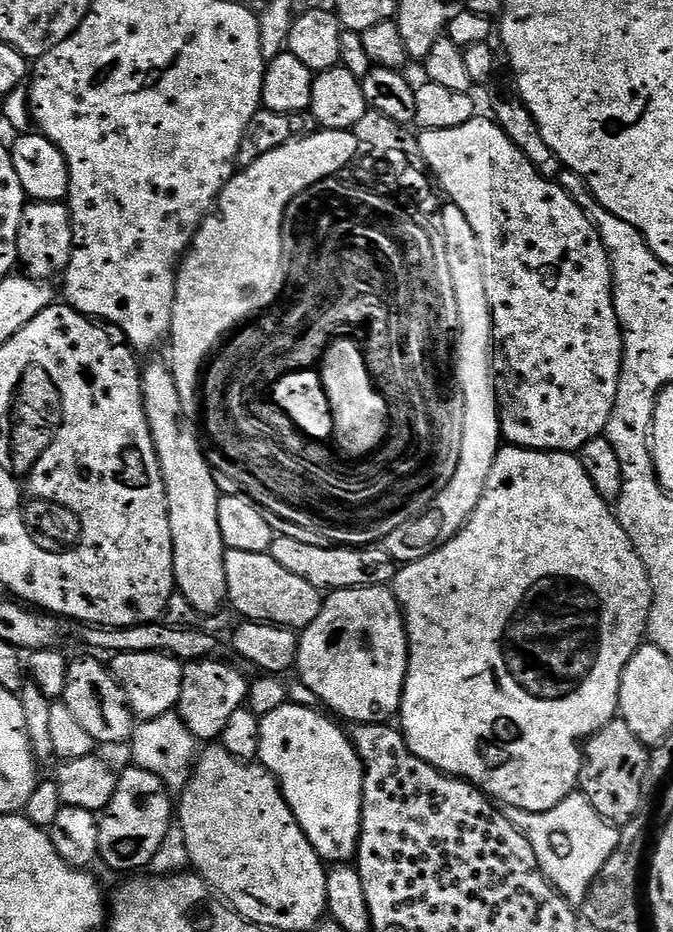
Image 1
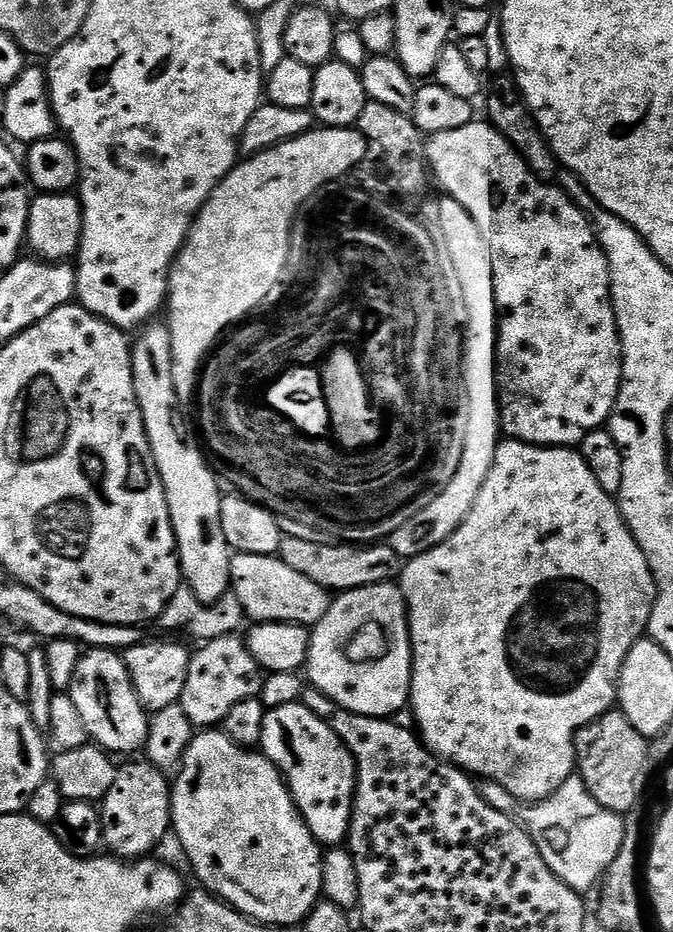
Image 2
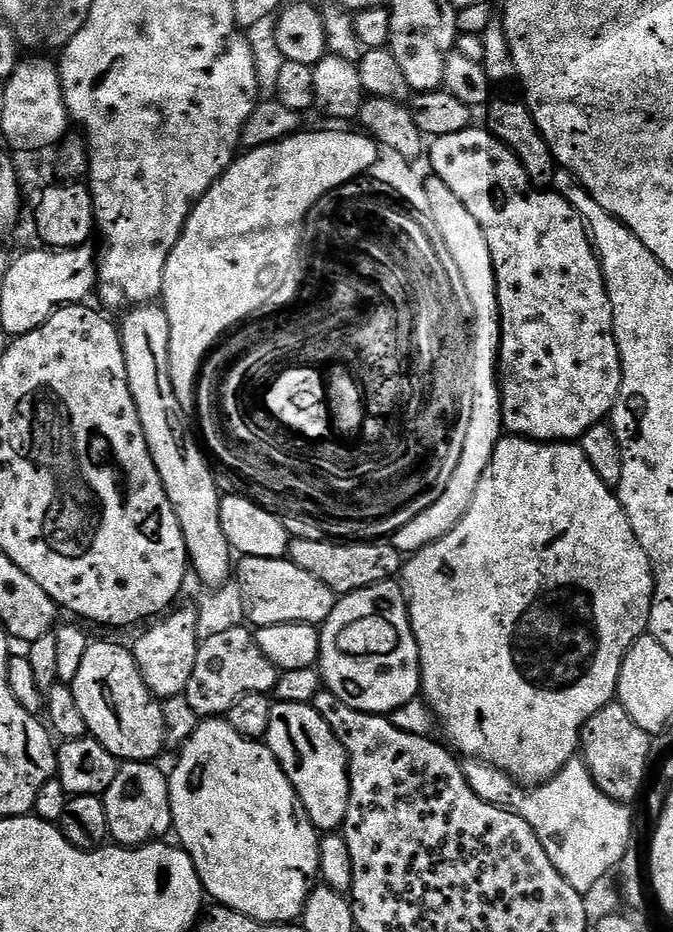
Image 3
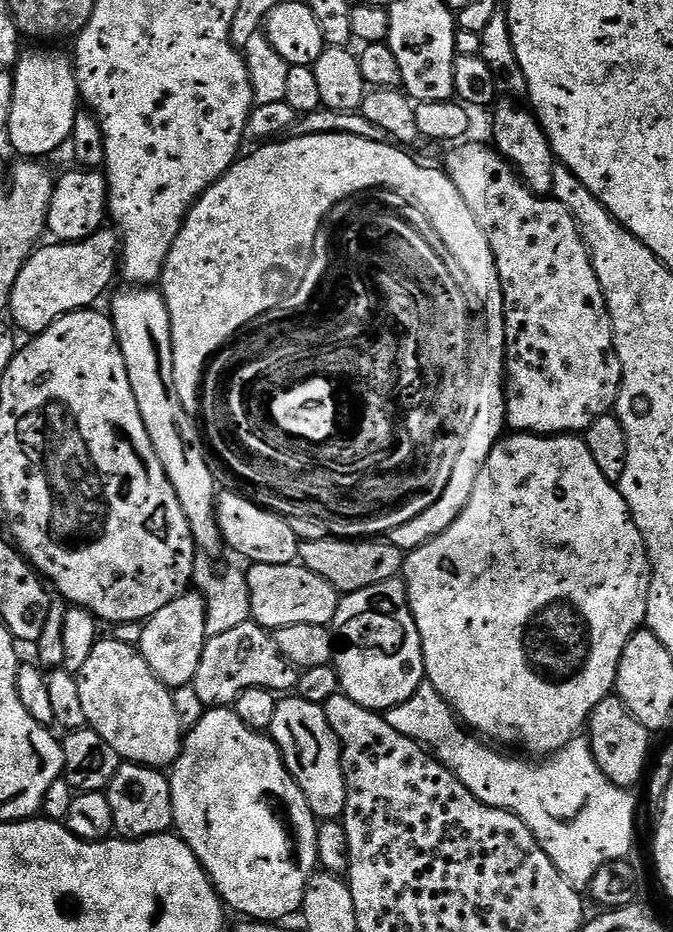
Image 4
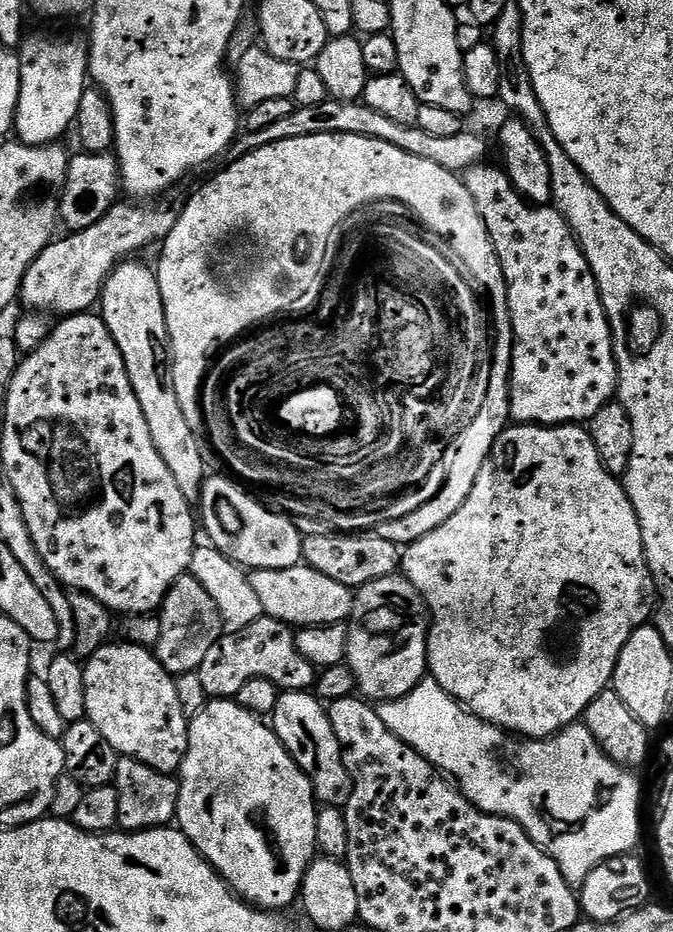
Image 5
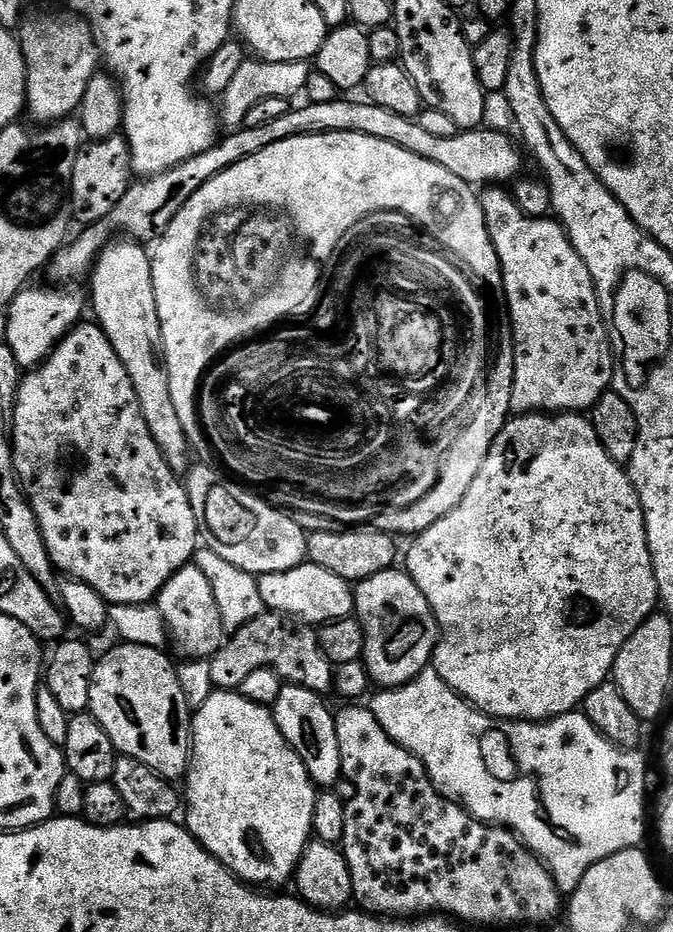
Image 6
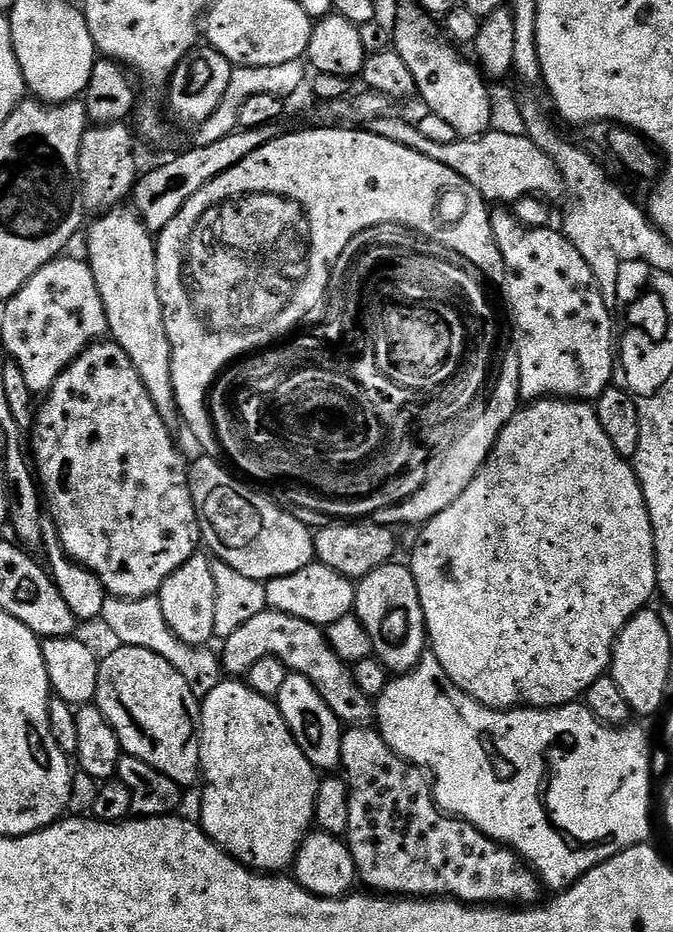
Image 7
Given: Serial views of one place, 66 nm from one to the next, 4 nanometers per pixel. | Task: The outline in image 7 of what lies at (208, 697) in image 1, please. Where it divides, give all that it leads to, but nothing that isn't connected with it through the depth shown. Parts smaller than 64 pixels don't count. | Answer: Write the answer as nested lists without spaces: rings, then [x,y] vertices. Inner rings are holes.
[[[265,610],[242,623],[234,634],[222,640],[224,649],[218,655],[223,671],[232,678],[247,677],[250,666],[262,658],[278,658],[288,667],[289,673],[310,678],[314,690],[322,694],[326,706],[344,726],[368,726],[374,720],[373,697],[358,690],[358,682],[352,677],[352,668],[330,646],[327,631],[319,624],[311,624],[302,618],[294,618],[285,612]]]

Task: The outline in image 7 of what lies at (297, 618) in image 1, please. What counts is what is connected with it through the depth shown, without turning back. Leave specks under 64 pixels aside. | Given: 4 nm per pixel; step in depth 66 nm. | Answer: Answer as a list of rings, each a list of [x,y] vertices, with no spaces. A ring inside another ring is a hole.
[[[313,562],[294,574],[279,576],[265,583],[267,607],[273,612],[285,612],[311,624],[327,626],[338,618],[353,615],[356,607],[356,584],[326,565]]]

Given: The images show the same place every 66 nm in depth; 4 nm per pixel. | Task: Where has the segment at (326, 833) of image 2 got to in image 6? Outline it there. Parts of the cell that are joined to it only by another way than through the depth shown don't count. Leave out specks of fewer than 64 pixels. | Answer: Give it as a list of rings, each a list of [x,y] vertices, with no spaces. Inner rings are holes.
[[[285,684],[278,702],[274,706],[274,715],[278,730],[290,742],[292,749],[302,758],[313,784],[324,790],[332,790],[342,780],[342,758],[338,750],[338,730],[333,709],[324,705],[325,697],[319,692],[311,692],[300,684]]]

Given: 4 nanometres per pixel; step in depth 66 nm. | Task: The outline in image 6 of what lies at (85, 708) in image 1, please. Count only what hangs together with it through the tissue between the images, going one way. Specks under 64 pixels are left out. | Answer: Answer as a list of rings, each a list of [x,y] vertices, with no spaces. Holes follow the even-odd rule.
[[[141,644],[117,645],[96,660],[88,711],[110,734],[119,755],[150,766],[164,780],[183,781],[192,758],[194,712],[188,707],[181,673],[172,665],[173,657],[167,651]]]

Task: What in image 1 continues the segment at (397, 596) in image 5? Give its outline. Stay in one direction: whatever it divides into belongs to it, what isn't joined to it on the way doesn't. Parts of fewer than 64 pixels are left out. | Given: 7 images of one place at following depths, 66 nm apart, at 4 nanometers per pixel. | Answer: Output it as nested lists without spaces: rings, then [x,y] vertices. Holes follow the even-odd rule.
[[[385,586],[351,588],[331,593],[321,603],[318,618],[314,618],[309,628],[303,629],[294,668],[300,671],[298,679],[317,695],[319,703],[325,709],[333,708],[337,717],[345,716],[351,722],[363,724],[384,722],[395,717],[400,711],[400,699],[408,673],[406,617],[396,601],[395,591]]]

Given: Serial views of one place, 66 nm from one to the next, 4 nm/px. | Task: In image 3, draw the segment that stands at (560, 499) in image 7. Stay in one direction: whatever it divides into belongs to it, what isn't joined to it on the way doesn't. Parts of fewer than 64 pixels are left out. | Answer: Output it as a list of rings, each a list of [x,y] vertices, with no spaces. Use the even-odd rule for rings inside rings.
[[[508,434],[497,442],[490,466],[486,466],[482,482],[474,490],[474,502],[470,502],[470,510],[466,510],[462,522],[446,538],[407,557],[402,568],[402,587],[408,597],[408,617],[412,619],[420,651],[422,696],[438,717],[439,727],[444,727],[447,743],[457,753],[465,752],[465,757],[492,764],[521,785],[535,786],[555,778],[574,759],[584,724],[598,710],[613,703],[622,662],[635,640],[648,632],[656,579],[652,577],[646,550],[642,550],[620,505],[619,495],[598,478],[579,443],[541,442]]]

